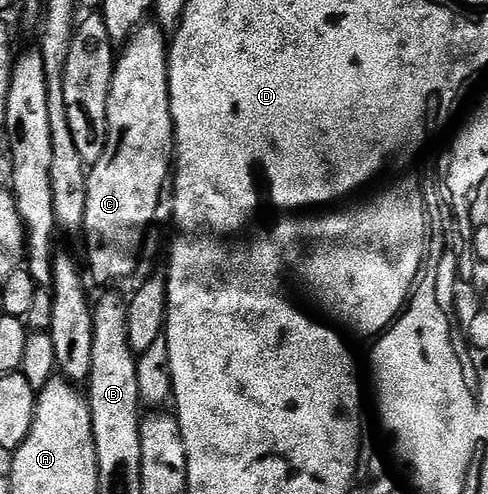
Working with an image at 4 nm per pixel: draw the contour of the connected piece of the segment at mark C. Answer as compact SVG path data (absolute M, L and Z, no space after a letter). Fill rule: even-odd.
M148 20L132 31L112 68L112 83L106 100L104 141L100 155L87 171L85 222L82 238L88 241L88 266L96 282L131 279L145 231L153 225L164 181L170 178L170 155L174 150L172 113L168 111L168 44L165 31Z

